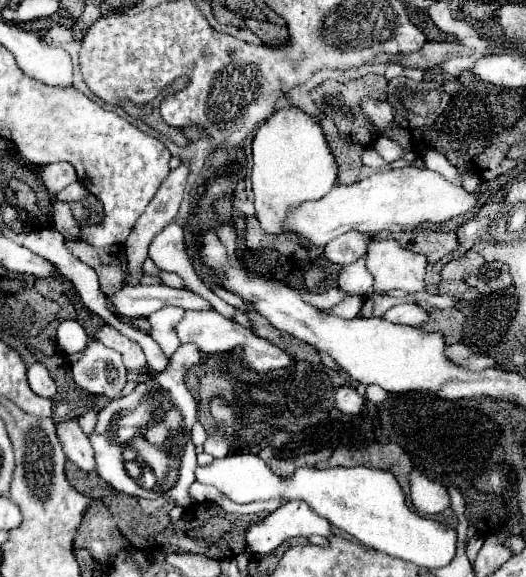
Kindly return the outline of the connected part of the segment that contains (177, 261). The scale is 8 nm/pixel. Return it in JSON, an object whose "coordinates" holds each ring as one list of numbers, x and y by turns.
{"coordinates":[[169,224,153,238,149,246,149,258,155,262,159,270,179,274,185,280,187,288,191,288,193,292,201,294,203,298,211,296,211,290,201,284,199,276,193,270,191,258,187,256,183,244,183,228,179,224]]}

